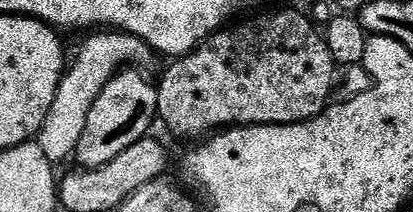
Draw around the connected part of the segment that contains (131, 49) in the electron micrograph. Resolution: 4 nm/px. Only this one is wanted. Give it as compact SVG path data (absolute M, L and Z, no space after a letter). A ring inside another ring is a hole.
M95 32L87 37L89 38L78 48L77 54L72 55L70 66L64 71L62 82L58 86L57 96L46 114L45 123L35 137L38 146L52 164L60 164L59 162L74 155L89 109L118 68L125 65L139 66L143 64L141 62L147 62L153 57L151 47L132 34Z

